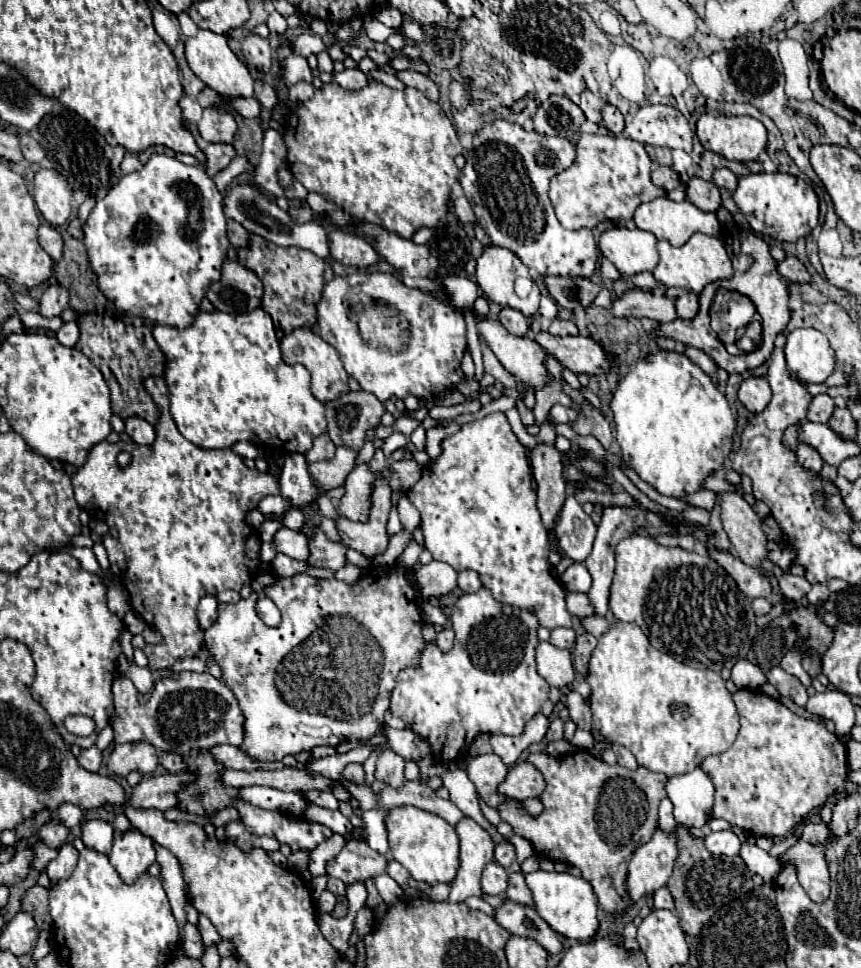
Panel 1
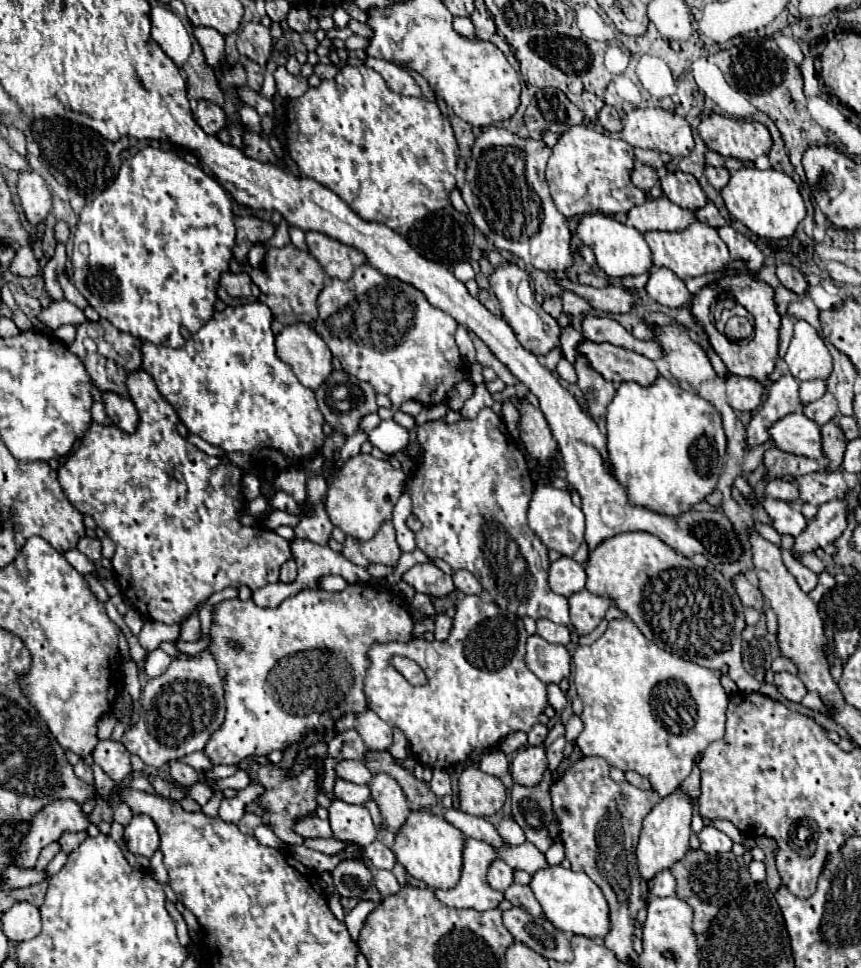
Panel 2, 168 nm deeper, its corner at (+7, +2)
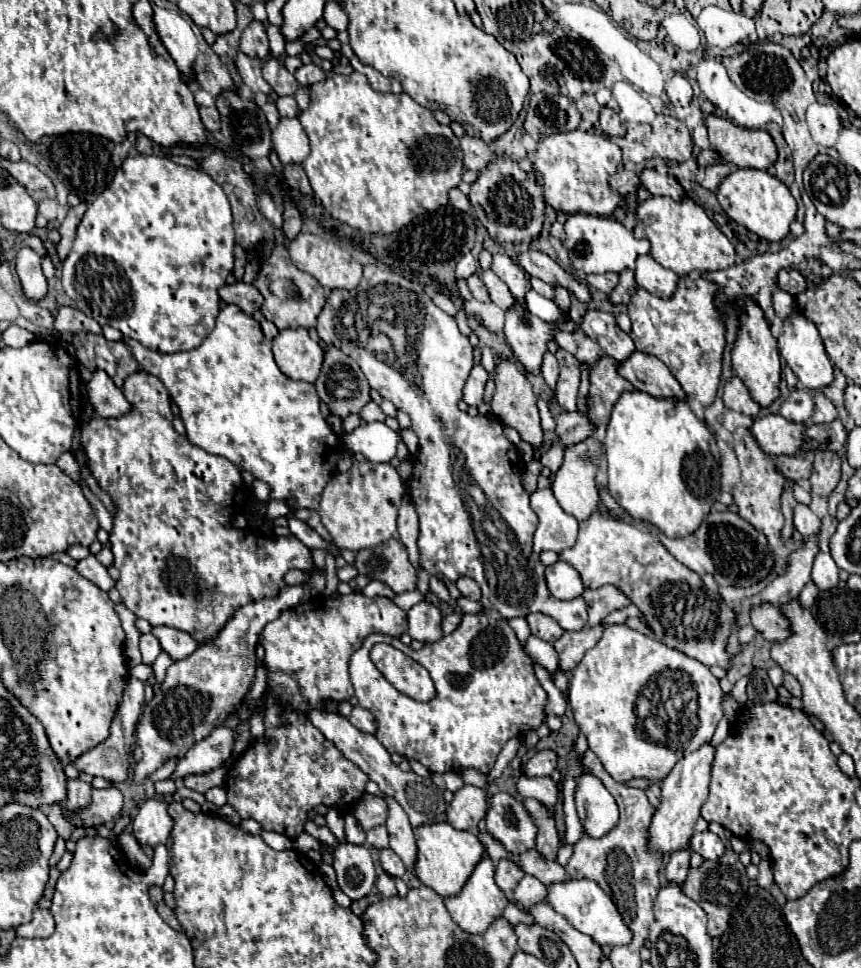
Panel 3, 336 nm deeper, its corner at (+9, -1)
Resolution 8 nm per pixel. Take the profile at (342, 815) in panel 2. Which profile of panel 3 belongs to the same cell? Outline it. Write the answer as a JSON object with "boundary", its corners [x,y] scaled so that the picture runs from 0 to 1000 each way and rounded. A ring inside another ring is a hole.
{"boundary":[[[425,819],[418,825],[418,830],[411,834],[409,842],[413,842],[413,846],[418,848],[423,858],[427,858],[437,852],[446,852],[446,848],[451,846],[451,832],[446,832],[446,823]]]}

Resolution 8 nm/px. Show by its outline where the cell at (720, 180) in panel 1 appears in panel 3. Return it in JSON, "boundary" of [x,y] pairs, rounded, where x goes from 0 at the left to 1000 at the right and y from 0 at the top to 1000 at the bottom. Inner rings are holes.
{"boundary":[[[834,168],[834,170],[825,170],[820,173],[820,183],[815,187],[815,193],[822,197],[832,197],[834,191],[848,181],[850,173],[846,168]]]}

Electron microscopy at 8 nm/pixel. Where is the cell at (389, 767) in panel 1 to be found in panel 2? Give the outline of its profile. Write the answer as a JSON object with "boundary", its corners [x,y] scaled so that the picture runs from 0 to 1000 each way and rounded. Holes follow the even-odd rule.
{"boundary":[[[434,800],[427,814],[432,818],[432,824],[441,833],[441,839],[444,839],[446,849],[451,851],[453,860],[460,862],[465,857],[465,853],[469,851],[472,843],[476,841],[467,814],[451,800]]]}

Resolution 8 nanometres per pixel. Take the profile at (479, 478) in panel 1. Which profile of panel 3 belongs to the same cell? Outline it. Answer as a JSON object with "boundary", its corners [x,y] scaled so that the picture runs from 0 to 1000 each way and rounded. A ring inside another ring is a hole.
{"boundary":[[[427,272],[427,274],[423,274],[423,286],[420,286],[420,290],[418,290],[418,294],[416,294],[413,299],[409,299],[409,301],[388,299],[388,301],[383,303],[383,307],[381,307],[381,311],[379,311],[379,315],[376,315],[376,321],[374,321],[372,327],[369,327],[367,342],[369,342],[369,346],[372,346],[372,350],[374,350],[376,354],[383,354],[383,356],[390,356],[390,358],[395,356],[395,361],[397,361],[400,365],[404,365],[409,371],[413,371],[416,377],[418,377],[418,381],[420,381],[420,385],[425,387],[430,400],[437,402],[446,412],[455,414],[460,423],[472,425],[472,427],[476,429],[476,433],[479,433],[479,445],[485,449],[488,466],[485,466],[483,476],[481,476],[481,487],[479,487],[479,495],[476,495],[476,511],[479,511],[479,518],[481,518],[481,522],[483,522],[485,536],[488,536],[485,567],[488,567],[488,582],[490,582],[490,586],[492,586],[499,594],[506,594],[506,596],[513,594],[513,596],[520,596],[523,600],[532,600],[532,596],[548,596],[548,598],[557,604],[557,608],[560,608],[560,625],[562,625],[564,629],[576,629],[576,631],[578,631],[583,637],[588,637],[588,639],[595,639],[595,637],[611,637],[611,635],[616,635],[616,633],[632,633],[632,635],[639,635],[655,652],[671,652],[671,650],[681,648],[681,644],[683,644],[683,631],[681,631],[678,619],[671,617],[671,619],[662,619],[662,621],[650,621],[650,619],[643,619],[643,617],[639,615],[636,606],[634,606],[632,584],[627,582],[625,573],[623,573],[620,567],[618,567],[618,551],[623,549],[623,530],[620,530],[620,526],[616,524],[613,509],[609,507],[609,503],[606,503],[606,499],[604,499],[604,491],[602,491],[602,489],[606,489],[606,487],[604,487],[604,478],[602,478],[604,470],[599,468],[597,460],[585,451],[583,439],[578,437],[576,432],[559,429],[548,431],[544,429],[544,427],[539,427],[539,425],[532,423],[532,414],[534,414],[534,408],[537,408],[537,400],[539,400],[539,396],[541,396],[541,392],[544,392],[544,387],[546,387],[546,381],[548,381],[548,377],[551,377],[551,369],[548,369],[548,356],[546,356],[544,348],[534,344],[534,340],[532,340],[532,336],[530,336],[530,330],[523,327],[520,323],[516,323],[511,317],[506,317],[506,315],[502,313],[499,305],[492,301],[492,296],[490,296],[488,292],[483,292],[483,290],[479,290],[479,288],[472,288],[469,284],[465,284],[465,282],[455,280],[455,278],[451,278],[448,274]],[[430,313],[460,313],[460,321],[455,321],[455,323],[453,323],[453,321],[437,323],[437,325],[434,325],[437,330],[434,330],[434,334],[432,334],[432,330],[430,330]],[[448,334],[458,334],[455,338],[465,342],[462,348],[469,350],[469,356],[467,356],[469,361],[455,361],[453,365],[448,365],[448,363],[441,363],[441,361],[439,361],[439,363],[432,363],[432,358],[427,358],[427,356],[430,356],[430,350],[432,350],[437,344],[446,344],[446,336],[448,336]],[[474,334],[481,334],[483,340],[481,340],[481,342],[474,342],[474,344],[469,346],[467,338],[474,336]]]}

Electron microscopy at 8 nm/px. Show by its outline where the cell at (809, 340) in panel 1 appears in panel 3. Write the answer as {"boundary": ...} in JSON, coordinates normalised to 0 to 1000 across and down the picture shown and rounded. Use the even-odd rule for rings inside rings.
{"boundary":[[[920,323],[920,327],[911,330],[908,344],[904,348],[904,361],[906,361],[906,367],[913,371],[913,375],[920,379],[920,383],[925,385],[931,400],[950,404],[969,394],[969,377],[962,371],[962,365],[957,361],[952,344],[943,336],[943,332],[938,332],[934,325]]]}

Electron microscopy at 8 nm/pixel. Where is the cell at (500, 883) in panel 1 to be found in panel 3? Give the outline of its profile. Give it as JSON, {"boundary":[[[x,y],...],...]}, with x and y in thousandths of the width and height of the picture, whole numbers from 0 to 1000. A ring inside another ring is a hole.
{"boundary":[[[581,887],[578,894],[576,894],[576,914],[588,923],[592,925],[599,914],[604,912],[604,908],[609,906],[611,902],[606,900],[606,896],[602,896],[597,889],[592,887]]]}

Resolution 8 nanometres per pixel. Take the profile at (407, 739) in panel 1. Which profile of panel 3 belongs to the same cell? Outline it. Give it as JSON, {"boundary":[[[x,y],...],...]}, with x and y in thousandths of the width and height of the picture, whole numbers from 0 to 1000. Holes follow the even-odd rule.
{"boundary":[[[409,730],[407,747],[409,747],[411,751],[416,751],[418,755],[423,755],[423,757],[434,757],[434,755],[437,755],[434,739],[427,737],[427,732],[420,732],[420,730]]]}

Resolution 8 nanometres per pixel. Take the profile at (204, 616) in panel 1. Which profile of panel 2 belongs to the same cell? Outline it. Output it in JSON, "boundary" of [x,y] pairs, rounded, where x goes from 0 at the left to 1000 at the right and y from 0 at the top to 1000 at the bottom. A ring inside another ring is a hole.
{"boundary":[[[223,634],[223,636],[211,645],[209,661],[218,661],[218,663],[232,661],[232,640],[230,640],[230,634]]]}

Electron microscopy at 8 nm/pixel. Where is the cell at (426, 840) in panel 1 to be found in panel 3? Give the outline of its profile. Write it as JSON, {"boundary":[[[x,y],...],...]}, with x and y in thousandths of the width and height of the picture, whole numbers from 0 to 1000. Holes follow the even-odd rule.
{"boundary":[[[502,850],[490,852],[481,858],[483,873],[485,873],[485,887],[481,894],[483,906],[502,916],[513,927],[527,927],[541,914],[548,898],[564,885],[564,877],[553,861],[548,858],[532,858],[523,850]]]}

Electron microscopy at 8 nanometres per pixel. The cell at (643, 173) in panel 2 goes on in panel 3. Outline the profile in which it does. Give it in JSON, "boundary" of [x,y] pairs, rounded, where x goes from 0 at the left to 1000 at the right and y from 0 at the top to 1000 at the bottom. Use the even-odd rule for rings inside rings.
{"boundary":[[[715,177],[711,181],[711,197],[713,199],[720,199],[722,204],[729,201],[729,199],[739,199],[739,195],[743,193],[743,185],[741,185],[741,179],[734,179],[734,177]]]}

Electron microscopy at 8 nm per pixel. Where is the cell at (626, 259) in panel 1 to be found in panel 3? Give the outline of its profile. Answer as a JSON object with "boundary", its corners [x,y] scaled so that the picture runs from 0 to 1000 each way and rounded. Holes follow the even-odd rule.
{"boundary":[[[669,220],[662,222],[655,230],[655,247],[653,253],[660,259],[662,272],[669,280],[685,284],[685,282],[720,282],[725,278],[736,278],[739,265],[750,263],[755,259],[755,249],[753,247],[739,247],[734,239],[725,237],[722,230],[715,226],[706,224],[695,224],[695,222],[678,222]]]}

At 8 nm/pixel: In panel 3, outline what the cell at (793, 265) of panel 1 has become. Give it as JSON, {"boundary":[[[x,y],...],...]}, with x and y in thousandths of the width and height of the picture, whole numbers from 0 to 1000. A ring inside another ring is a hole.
{"boundary":[[[913,276],[913,278],[904,280],[904,296],[925,307],[927,303],[931,303],[938,296],[938,292],[936,292],[934,284],[927,278]]]}

